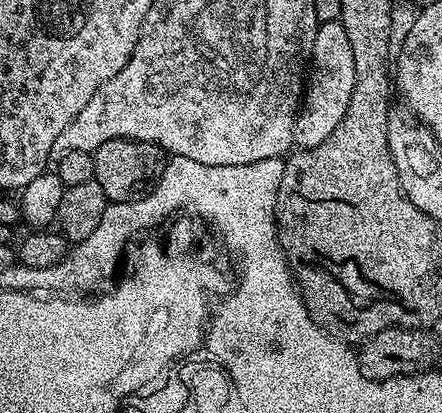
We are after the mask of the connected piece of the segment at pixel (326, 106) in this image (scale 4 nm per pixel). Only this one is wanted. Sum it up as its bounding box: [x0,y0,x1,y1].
[295,21,352,149]

